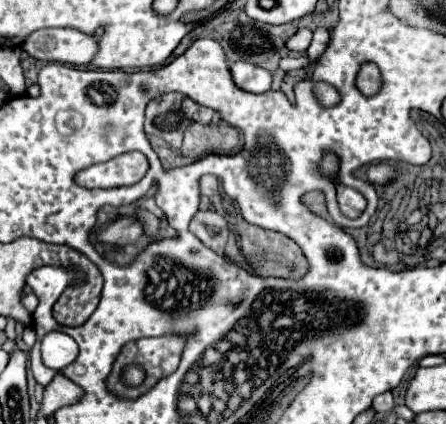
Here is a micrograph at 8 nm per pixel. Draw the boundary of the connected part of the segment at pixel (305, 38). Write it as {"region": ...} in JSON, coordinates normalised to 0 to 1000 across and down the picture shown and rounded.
{"region":[[[670,68],[648,97],[643,97],[643,111],[657,116],[657,120],[670,120],[670,125],[684,125],[693,101],[700,94],[700,73],[693,68]]]}

